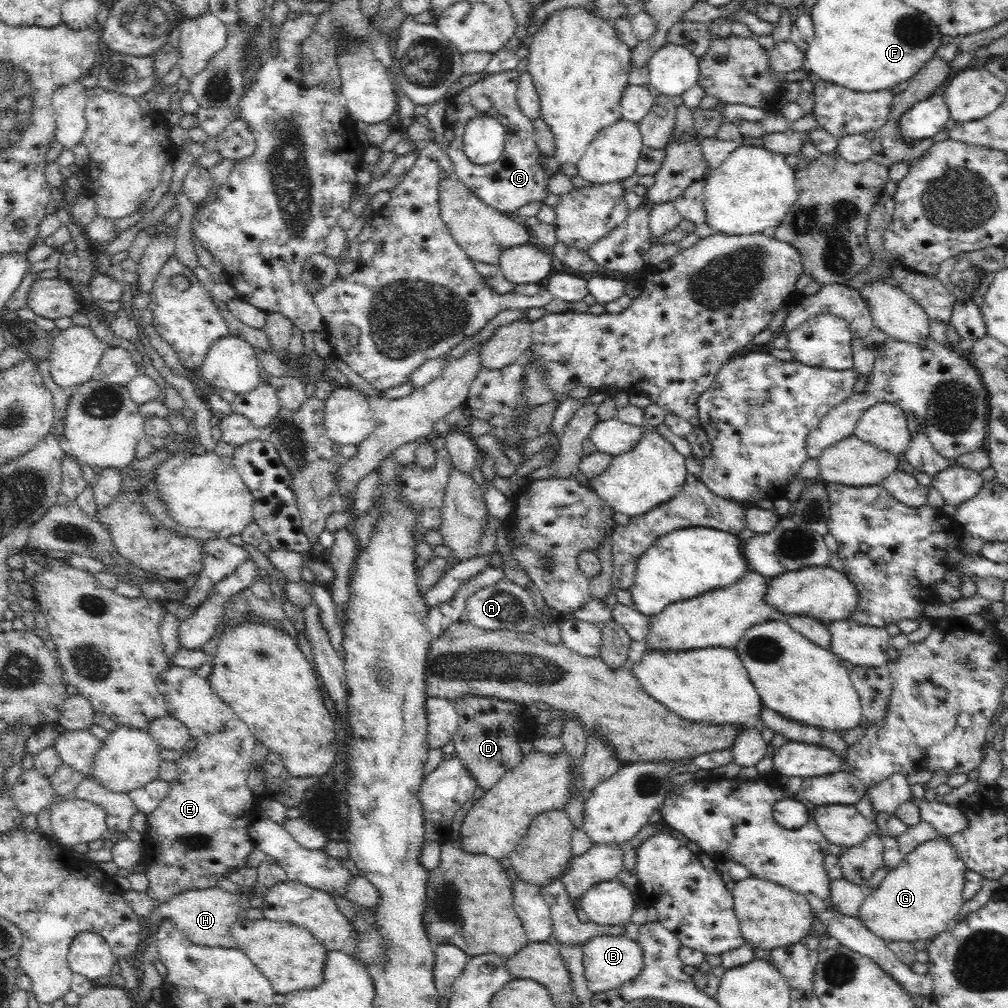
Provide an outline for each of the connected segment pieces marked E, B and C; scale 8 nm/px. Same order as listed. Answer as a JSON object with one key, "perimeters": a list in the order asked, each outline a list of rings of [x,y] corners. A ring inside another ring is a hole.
{"perimeters":[[[[172,664],[160,674],[156,674],[154,683],[168,705],[168,714],[182,722],[190,734],[190,739],[196,741],[196,746],[183,749],[179,759],[173,760],[177,776],[168,782],[168,795],[160,801],[156,810],[147,816],[147,828],[143,835],[140,863],[145,866],[144,873],[149,882],[144,895],[162,904],[186,889],[216,887],[221,879],[228,878],[229,873],[248,866],[248,855],[256,843],[251,840],[249,833],[252,818],[244,814],[254,808],[255,794],[246,780],[253,769],[252,750],[257,740],[244,721],[212,690],[209,679],[200,677],[196,669]]],[[[604,936],[590,938],[580,946],[583,953],[583,972],[587,987],[594,993],[612,990],[616,986],[632,981],[643,966],[643,955],[640,946],[622,936]]],[[[506,70],[501,73],[488,74],[481,80],[466,87],[459,95],[448,98],[448,108],[444,116],[445,129],[454,132],[454,139],[450,141],[447,155],[451,158],[454,174],[470,189],[484,204],[500,212],[514,212],[528,202],[544,200],[547,197],[547,181],[544,179],[544,168],[538,165],[541,154],[534,143],[533,125],[524,116],[516,100],[516,90],[521,74],[516,70]],[[486,95],[492,100],[492,109],[485,113],[486,117],[498,120],[506,130],[505,147],[500,158],[486,166],[476,165],[463,151],[463,133],[472,119],[480,112],[470,104],[472,98]]]]}

